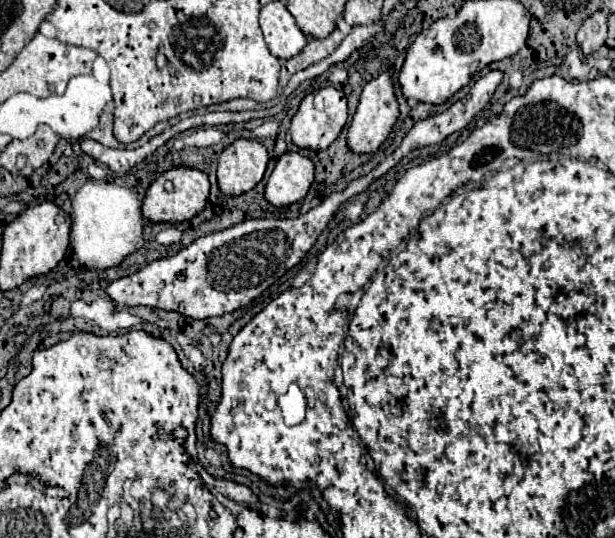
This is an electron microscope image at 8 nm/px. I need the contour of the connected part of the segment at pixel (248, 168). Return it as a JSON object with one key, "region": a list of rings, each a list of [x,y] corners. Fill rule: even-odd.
{"region":[[[238,139],[218,157],[218,187],[224,195],[238,197],[254,189],[266,171],[268,151],[256,139]]]}

